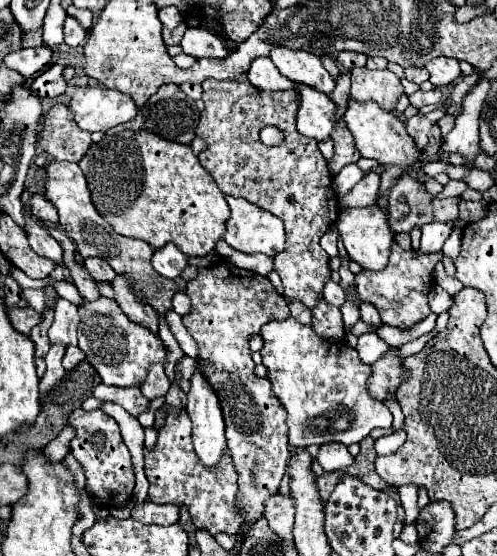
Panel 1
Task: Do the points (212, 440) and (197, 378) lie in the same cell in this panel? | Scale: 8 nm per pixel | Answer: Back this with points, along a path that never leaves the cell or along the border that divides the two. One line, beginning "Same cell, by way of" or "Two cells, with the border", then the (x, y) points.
Same cell, by way of (205, 422)

